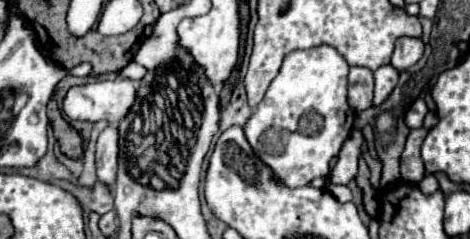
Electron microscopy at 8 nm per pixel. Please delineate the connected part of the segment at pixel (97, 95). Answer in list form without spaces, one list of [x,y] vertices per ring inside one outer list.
[[[116,78],[116,80],[100,80],[86,86],[70,88],[64,98],[62,110],[68,116],[68,120],[86,120],[86,122],[108,120],[110,124],[118,124],[132,110],[134,102],[136,102],[136,84],[132,80]]]

